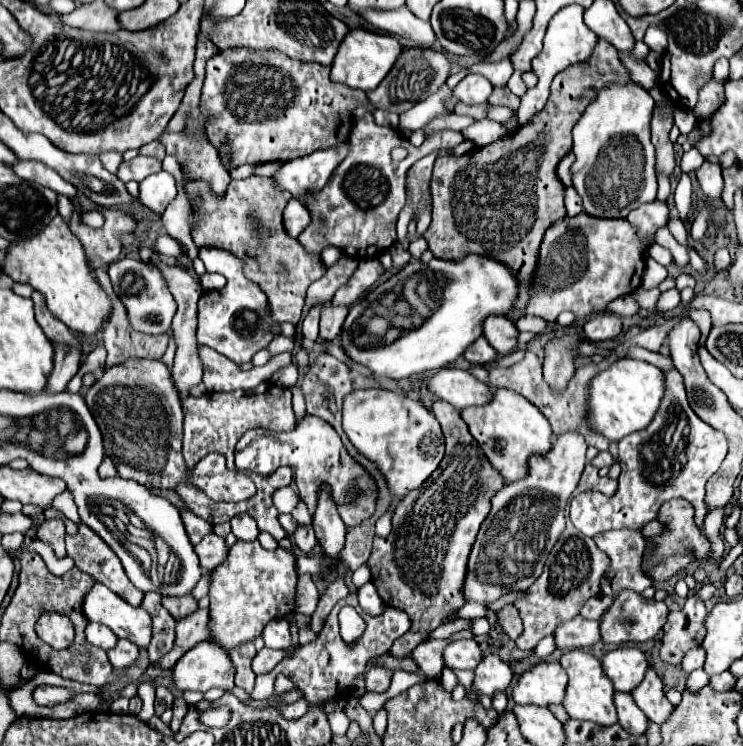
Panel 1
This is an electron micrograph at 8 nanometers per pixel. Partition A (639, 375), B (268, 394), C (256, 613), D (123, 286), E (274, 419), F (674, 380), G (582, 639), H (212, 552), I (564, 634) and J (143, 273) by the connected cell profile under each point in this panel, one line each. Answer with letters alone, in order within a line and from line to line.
A
B E
C
D J
F
G I
H

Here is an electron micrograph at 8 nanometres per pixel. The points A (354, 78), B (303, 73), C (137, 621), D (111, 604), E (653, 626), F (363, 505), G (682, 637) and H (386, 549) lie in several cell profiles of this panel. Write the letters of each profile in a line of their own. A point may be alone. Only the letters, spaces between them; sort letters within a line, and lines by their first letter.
A
B
C D
E
F
G
H

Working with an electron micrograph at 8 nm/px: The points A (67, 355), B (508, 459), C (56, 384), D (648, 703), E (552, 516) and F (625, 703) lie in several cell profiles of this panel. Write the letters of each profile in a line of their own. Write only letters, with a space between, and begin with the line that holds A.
A C
B
D
E
F

